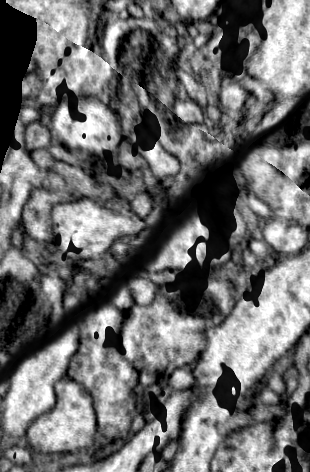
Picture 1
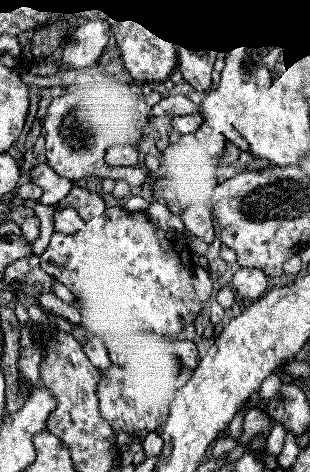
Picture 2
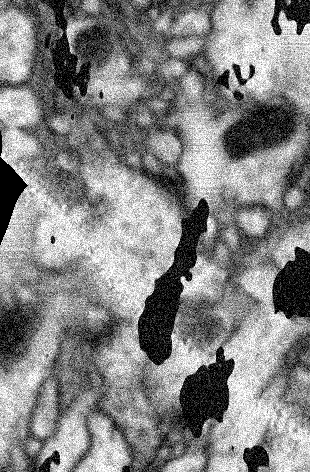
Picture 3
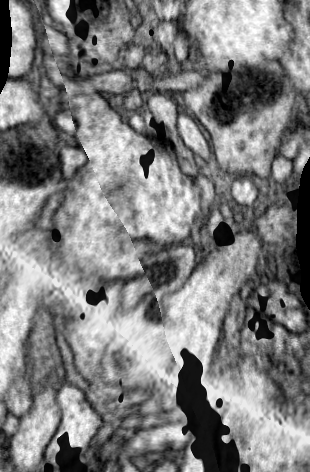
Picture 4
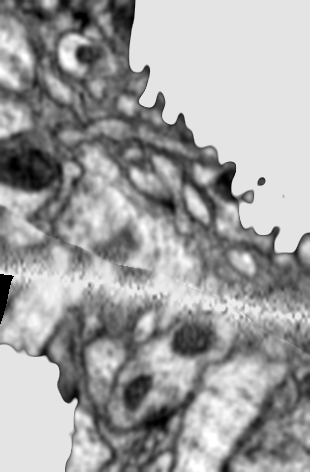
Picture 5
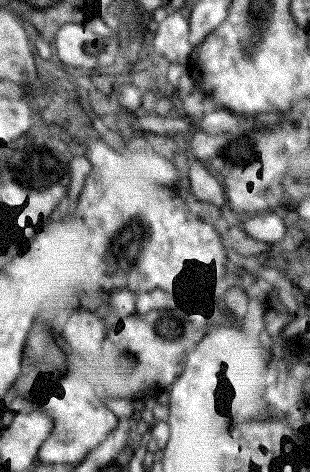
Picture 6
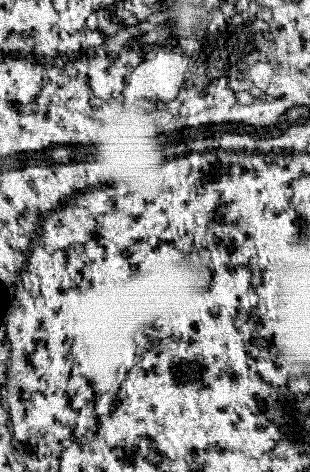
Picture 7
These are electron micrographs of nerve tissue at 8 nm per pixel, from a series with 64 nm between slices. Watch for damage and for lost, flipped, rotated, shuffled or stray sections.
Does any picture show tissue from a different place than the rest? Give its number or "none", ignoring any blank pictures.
7

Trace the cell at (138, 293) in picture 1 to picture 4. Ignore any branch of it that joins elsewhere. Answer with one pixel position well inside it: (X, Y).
(135, 291)

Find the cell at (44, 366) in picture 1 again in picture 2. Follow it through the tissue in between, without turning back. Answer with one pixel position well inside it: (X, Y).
(14, 453)

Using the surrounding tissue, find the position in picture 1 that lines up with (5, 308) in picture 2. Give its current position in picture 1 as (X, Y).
(70, 298)

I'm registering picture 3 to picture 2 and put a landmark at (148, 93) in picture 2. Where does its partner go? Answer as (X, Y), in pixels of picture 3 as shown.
(156, 19)

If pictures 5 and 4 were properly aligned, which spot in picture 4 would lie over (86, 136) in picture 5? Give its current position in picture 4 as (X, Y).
(83, 90)

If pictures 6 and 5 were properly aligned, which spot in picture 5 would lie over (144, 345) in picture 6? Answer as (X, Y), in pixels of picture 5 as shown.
(158, 367)

